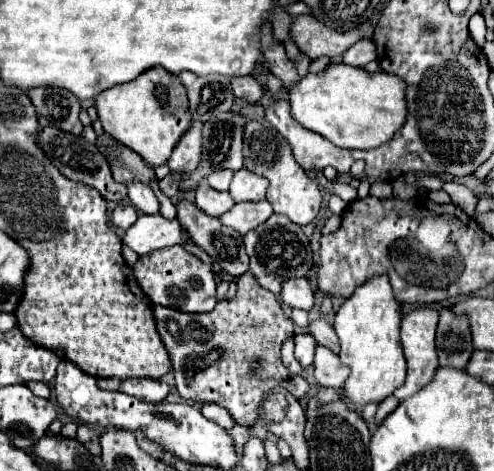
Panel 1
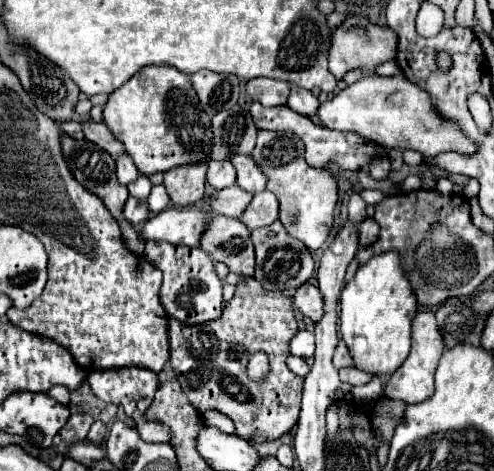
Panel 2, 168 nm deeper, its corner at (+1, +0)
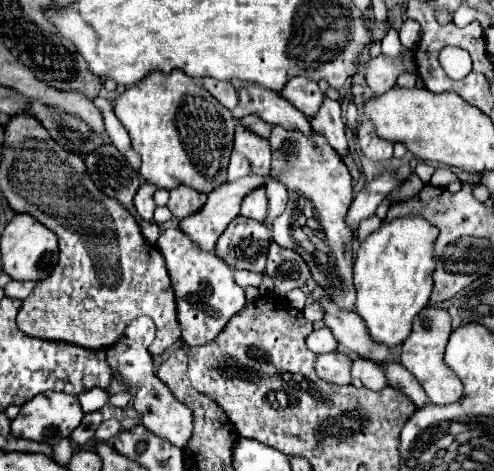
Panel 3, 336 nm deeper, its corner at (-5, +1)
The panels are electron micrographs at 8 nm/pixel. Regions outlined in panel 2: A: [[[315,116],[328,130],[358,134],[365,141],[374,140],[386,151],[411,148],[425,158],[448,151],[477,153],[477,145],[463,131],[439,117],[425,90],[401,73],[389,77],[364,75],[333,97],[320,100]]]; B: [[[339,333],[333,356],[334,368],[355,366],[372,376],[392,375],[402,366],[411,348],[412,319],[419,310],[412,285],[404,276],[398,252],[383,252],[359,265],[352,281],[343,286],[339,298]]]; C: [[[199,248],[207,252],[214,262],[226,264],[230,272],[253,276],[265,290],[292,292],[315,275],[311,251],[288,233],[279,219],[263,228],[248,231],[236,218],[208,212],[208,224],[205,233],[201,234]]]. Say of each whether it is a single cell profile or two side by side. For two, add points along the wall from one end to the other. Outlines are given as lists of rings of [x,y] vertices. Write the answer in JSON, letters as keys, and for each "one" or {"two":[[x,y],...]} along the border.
{"A":"one","B":{"two":[[340,337],[347,348],[353,364]]},"C":{"two":[[251,231],[249,238],[254,250],[253,275]]}}

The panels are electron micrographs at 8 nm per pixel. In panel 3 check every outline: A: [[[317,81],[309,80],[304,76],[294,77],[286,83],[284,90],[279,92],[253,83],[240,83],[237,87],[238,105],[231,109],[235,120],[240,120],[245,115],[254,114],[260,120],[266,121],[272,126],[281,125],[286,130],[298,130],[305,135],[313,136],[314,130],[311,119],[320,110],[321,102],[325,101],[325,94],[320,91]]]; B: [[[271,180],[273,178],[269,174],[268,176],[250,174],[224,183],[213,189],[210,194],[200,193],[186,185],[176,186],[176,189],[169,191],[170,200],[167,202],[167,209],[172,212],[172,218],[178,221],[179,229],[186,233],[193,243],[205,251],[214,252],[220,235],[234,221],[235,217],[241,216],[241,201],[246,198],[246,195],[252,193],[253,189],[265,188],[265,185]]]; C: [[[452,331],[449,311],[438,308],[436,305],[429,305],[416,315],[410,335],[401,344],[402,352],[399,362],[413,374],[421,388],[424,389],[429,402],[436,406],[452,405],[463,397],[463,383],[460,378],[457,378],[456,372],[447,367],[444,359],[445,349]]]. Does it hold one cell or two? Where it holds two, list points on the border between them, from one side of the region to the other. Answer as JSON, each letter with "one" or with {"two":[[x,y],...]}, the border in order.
{"A":{"two":[[279,92],[295,106],[310,120]]},"B":{"two":[[207,194],[204,204],[196,212],[185,216],[178,222]]},"C":"one"}

